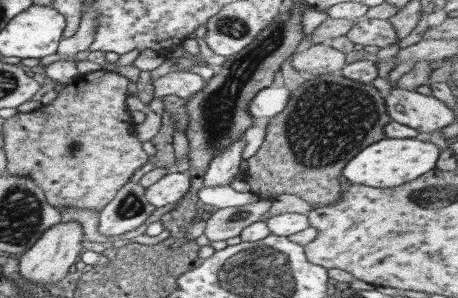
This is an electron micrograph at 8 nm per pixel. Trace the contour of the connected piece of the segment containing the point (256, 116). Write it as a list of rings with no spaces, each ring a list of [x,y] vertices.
[[[276,82],[254,94],[248,103],[248,114],[254,121],[265,121],[284,109],[288,97],[290,97],[290,90]]]

